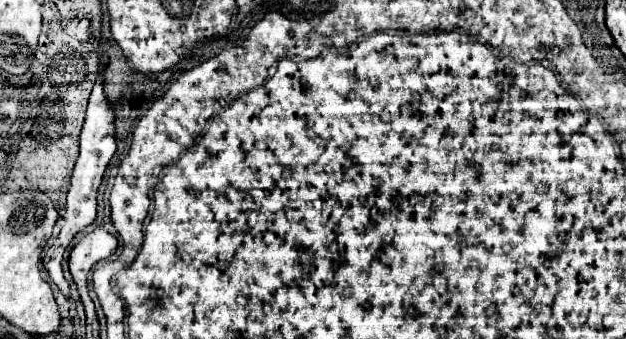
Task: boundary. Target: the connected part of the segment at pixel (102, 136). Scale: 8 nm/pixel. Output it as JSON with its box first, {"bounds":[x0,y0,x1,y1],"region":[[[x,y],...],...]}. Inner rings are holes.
{"bounds":[43,75,117,295],"region":[[[103,75],[97,77],[95,87],[91,91],[89,97],[89,107],[87,107],[87,117],[83,123],[83,131],[81,131],[81,155],[77,159],[77,165],[73,169],[73,177],[71,177],[71,189],[67,193],[67,207],[65,207],[65,215],[63,215],[63,227],[59,237],[55,239],[55,243],[47,249],[45,257],[43,257],[43,265],[49,271],[53,283],[61,289],[63,295],[69,295],[69,283],[63,277],[63,269],[61,269],[61,259],[65,249],[69,247],[71,239],[85,227],[89,227],[95,221],[95,213],[97,213],[97,189],[101,185],[105,167],[109,165],[111,157],[115,155],[117,143],[115,143],[115,111],[109,105],[109,99],[103,91]]]}

